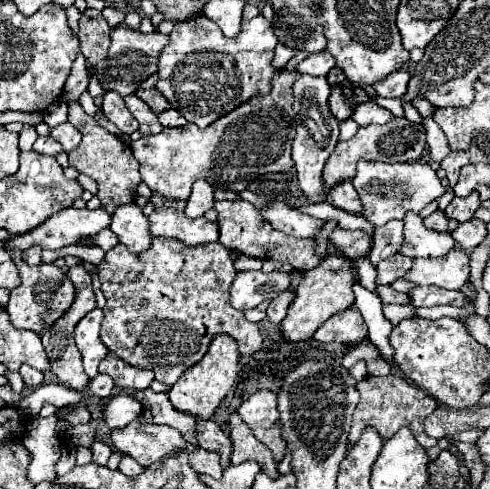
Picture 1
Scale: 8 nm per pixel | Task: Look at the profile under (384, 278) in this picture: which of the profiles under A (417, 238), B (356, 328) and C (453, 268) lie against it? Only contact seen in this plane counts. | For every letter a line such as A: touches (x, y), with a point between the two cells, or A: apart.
A: touches (405, 254)
B: apart
C: touches (409, 268)

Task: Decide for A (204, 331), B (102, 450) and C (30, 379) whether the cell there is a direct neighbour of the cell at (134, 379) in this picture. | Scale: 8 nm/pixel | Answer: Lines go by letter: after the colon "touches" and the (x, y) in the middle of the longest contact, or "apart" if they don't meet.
A: touches (132, 365)
B: apart
C: apart

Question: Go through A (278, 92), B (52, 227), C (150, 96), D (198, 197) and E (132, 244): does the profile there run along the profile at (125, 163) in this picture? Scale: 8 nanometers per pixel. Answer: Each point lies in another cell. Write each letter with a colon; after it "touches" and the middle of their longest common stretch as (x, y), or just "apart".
A: touches (136, 160)
B: touches (105, 211)
C: apart
D: apart
E: touches (122, 204)

